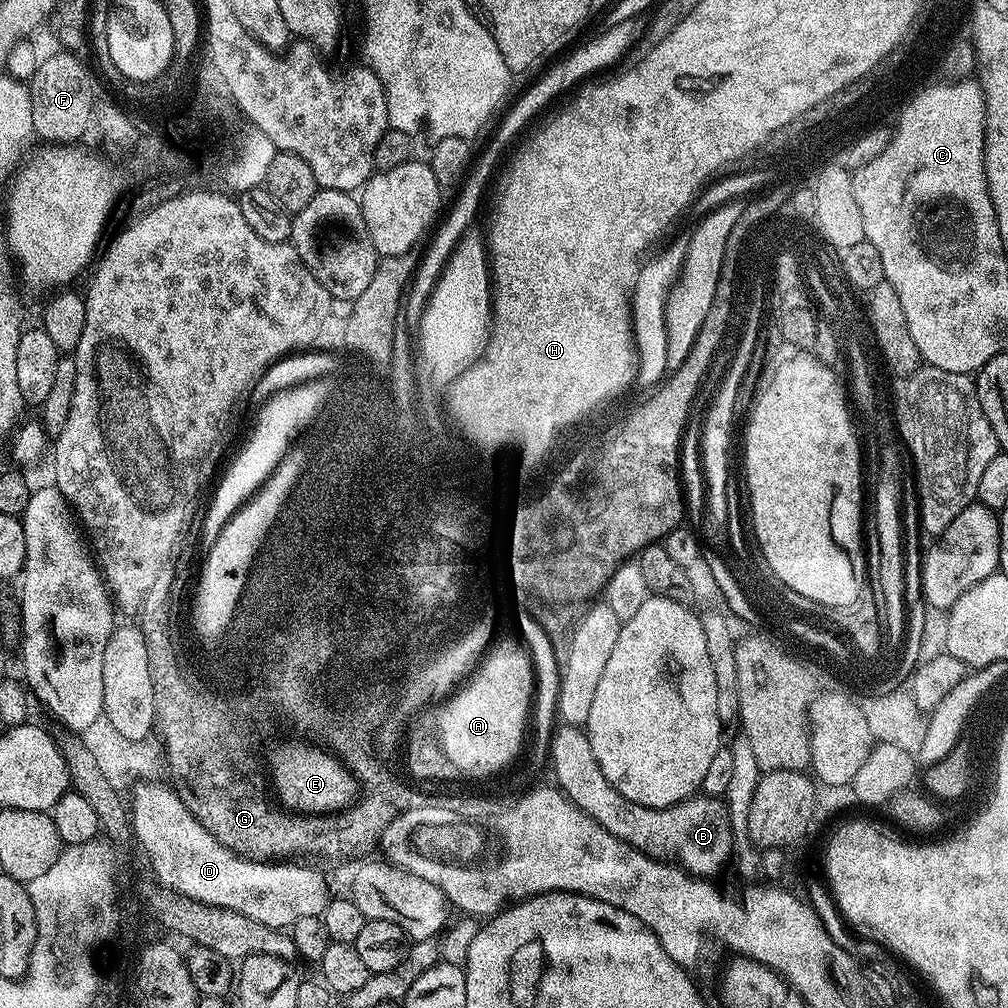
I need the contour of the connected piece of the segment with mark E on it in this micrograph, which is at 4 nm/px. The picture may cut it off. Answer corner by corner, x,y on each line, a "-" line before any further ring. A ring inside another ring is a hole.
288,744
269,754
272,780
276,783
276,792
285,804
281,804
285,809
296,814
327,814
341,813
356,804
358,780
352,769
339,755
325,751
320,748
312,749
308,744

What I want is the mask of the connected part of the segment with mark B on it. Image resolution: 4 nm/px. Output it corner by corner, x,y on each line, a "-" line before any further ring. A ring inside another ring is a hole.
560,726
560,729
553,734
550,768
553,773
556,771
555,783
567,799
581,808
590,819
596,820
607,832
634,846
642,854
679,866
685,872
691,872
693,876
701,878
715,877
715,872
722,871
724,863
727,860
729,863
733,859
731,816
728,813
728,805
723,799
697,794
665,808
651,808
630,802
617,788
613,788
610,781
602,774
594,758
594,750
590,746
590,738
583,727

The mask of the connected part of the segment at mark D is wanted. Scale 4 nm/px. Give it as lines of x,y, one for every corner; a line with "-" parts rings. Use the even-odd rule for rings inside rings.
146,788
132,794
130,821
135,843
143,847
143,855
152,855
164,880
203,904
238,910
254,922
281,930
291,929
298,918
324,915
330,893
328,880
318,869
307,868
304,862
263,864
238,858
197,827
176,797
163,789

